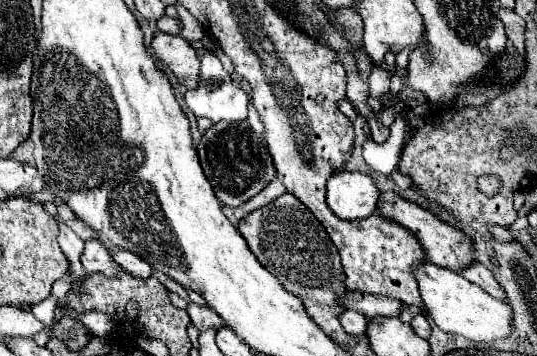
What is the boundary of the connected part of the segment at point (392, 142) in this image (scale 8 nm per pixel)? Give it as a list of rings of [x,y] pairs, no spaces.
[[[396,112],[396,120],[390,126],[390,138],[384,144],[376,144],[372,140],[362,144],[362,156],[366,164],[384,176],[390,176],[400,160],[400,150],[406,134],[406,122],[402,120],[400,112]]]

